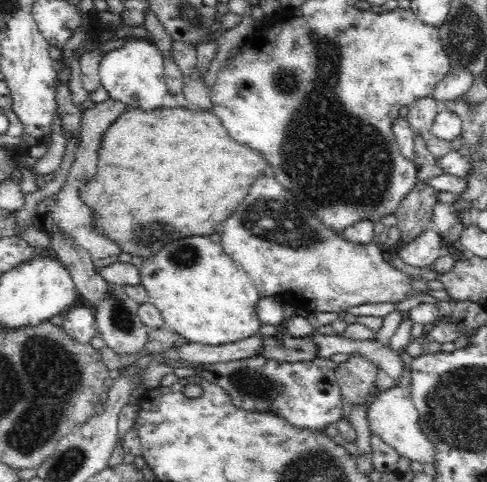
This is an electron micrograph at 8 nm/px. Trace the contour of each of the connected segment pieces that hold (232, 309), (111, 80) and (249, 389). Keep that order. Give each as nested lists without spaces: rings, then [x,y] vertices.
[[[184,236],[166,244],[139,268],[149,302],[160,312],[164,327],[190,343],[220,346],[258,335],[257,301],[261,298],[248,274],[210,237]]]
[[[126,38],[120,48],[103,54],[98,64],[98,74],[112,100],[123,102],[131,108],[154,110],[169,103],[163,60],[163,54],[152,40]]]
[[[262,355],[228,362],[188,362],[194,374],[204,378],[211,384],[216,384],[226,390],[232,398],[234,406],[244,410],[256,410],[256,412],[273,412],[285,418],[290,424],[298,428],[308,430],[324,431],[328,424],[338,423],[338,418],[343,416],[343,401],[338,378],[335,377],[339,364],[332,359],[316,358],[305,361],[282,362],[274,359],[264,358]]]

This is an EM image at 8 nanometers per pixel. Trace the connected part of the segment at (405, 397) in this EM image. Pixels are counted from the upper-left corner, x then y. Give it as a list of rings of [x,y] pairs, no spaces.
[[[398,386],[385,390],[367,410],[367,421],[371,432],[377,434],[386,444],[395,448],[401,456],[422,464],[437,465],[434,444],[424,436],[419,425],[419,412],[411,400],[411,392]]]

